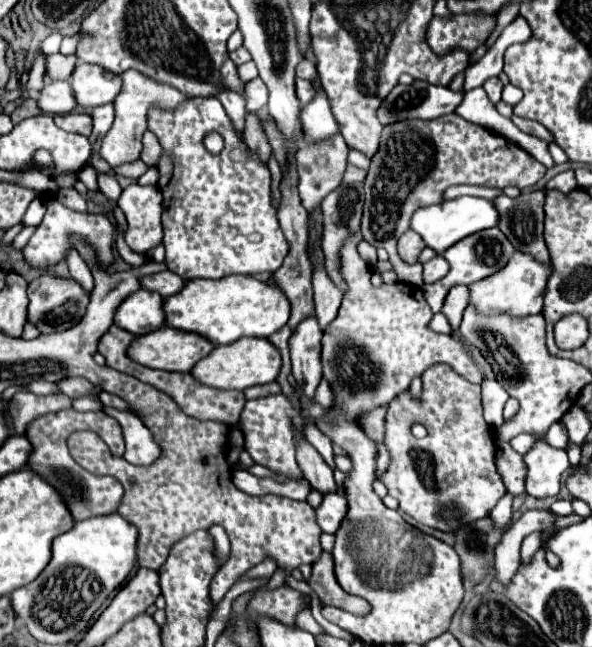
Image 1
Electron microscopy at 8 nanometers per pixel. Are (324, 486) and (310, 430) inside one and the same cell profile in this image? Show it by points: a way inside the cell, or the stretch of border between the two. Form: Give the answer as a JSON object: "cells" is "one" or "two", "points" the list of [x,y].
{"cells":"two","points":[[303,439],[308,440],[316,448],[316,451],[318,451],[318,453],[322,455],[324,461],[326,461],[326,463],[333,470]]}

